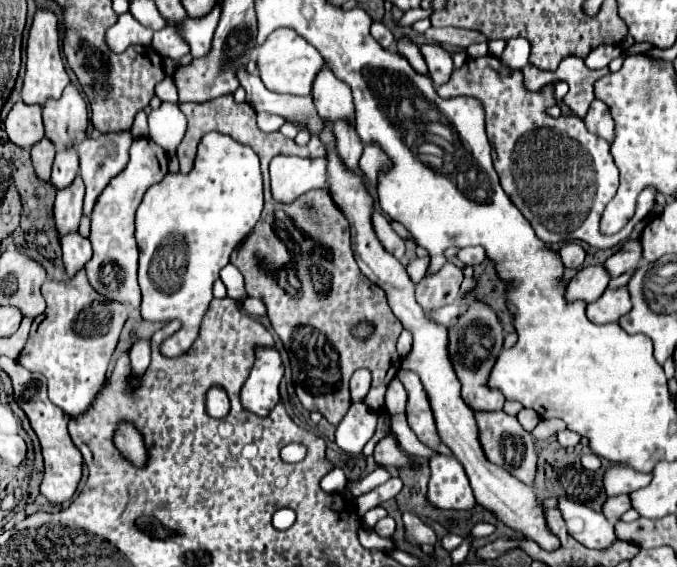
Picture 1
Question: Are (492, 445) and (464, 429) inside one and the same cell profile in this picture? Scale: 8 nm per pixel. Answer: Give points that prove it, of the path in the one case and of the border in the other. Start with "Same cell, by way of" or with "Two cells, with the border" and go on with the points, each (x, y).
Two cells, with the border (472, 410), (477, 424), (478, 440), (483, 448), (485, 457), (491, 463), (507, 469), (519, 481), (533, 486)

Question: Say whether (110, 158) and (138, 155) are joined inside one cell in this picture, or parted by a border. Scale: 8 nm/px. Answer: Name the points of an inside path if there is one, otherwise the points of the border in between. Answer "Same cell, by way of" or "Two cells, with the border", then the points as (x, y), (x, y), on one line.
Two cells, with the border (90, 216), (97, 202), (97, 197), (105, 190), (109, 181), (115, 175), (121, 173), (127, 166), (129, 162), (129, 149), (134, 139)

